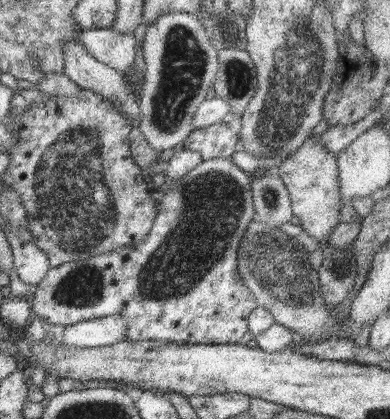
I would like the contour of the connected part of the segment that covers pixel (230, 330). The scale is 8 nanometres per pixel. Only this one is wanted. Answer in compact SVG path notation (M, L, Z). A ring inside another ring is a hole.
M232 157L217 158L202 161L194 170L186 173L181 180L173 181L156 203L156 219L148 237L141 241L131 243L117 251L107 251L92 258L66 263L60 267L50 268L46 276L37 285L36 292L29 297L33 318L41 317L48 324L61 326L74 325L81 321L95 320L120 314L126 321L126 341L156 340L161 342L187 343L187 344L237 344L249 332L248 318L251 311L258 307L255 297L249 287L240 278L238 272L238 245L247 230L248 224L256 218L253 196L251 191L252 174L245 173L238 168Z

